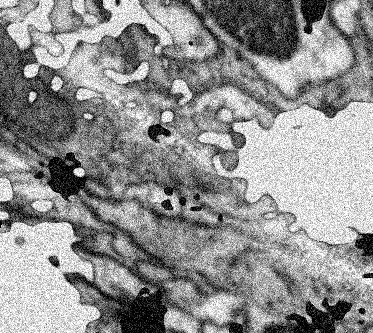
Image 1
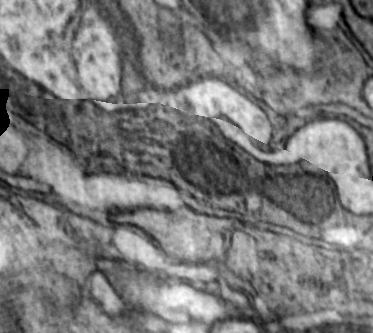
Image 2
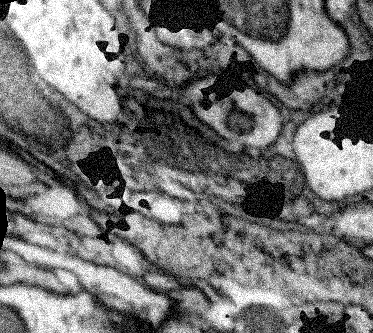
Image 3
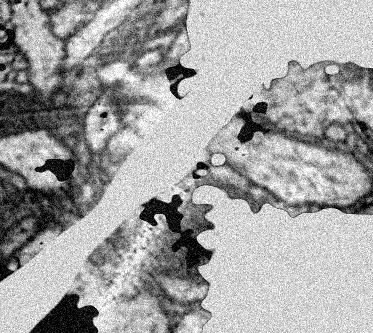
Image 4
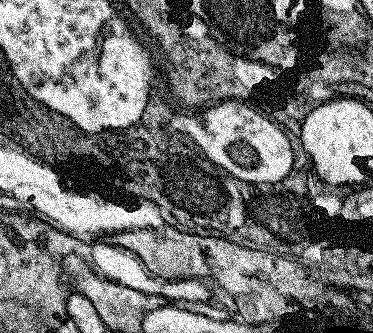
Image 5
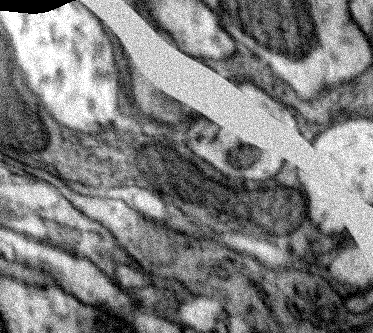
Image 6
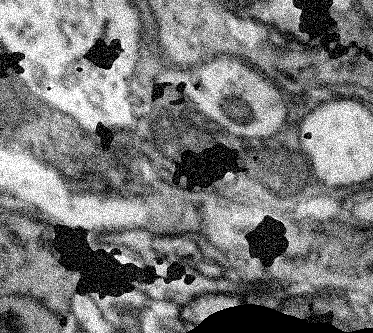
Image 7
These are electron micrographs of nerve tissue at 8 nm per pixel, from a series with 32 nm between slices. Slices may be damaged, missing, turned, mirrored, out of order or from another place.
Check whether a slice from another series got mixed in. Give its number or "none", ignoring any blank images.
4

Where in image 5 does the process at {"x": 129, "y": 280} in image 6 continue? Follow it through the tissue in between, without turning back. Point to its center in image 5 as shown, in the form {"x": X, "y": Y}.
{"x": 185, "y": 290}

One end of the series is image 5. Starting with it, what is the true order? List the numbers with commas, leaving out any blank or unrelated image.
5, 7, 2, 3, 1, 6

